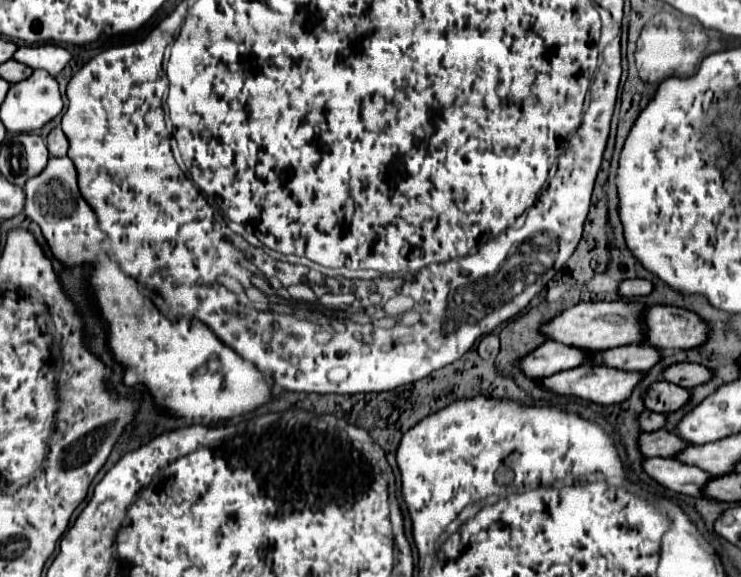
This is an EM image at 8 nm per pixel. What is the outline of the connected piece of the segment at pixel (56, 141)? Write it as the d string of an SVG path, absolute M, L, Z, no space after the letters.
M54 128L54 130L50 130L50 134L46 138L46 146L50 150L50 156L66 156L68 138L64 136L64 132L60 128Z

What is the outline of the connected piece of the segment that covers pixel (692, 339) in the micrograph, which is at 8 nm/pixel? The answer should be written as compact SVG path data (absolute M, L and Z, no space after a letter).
M650 306L646 310L646 330L650 346L662 350L698 348L708 340L710 326L698 314L674 306Z

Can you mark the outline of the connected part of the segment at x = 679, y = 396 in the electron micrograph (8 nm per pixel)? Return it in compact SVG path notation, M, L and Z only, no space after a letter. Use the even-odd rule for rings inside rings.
M656 382L646 392L644 404L648 410L668 414L668 412L680 410L688 400L690 400L690 390L670 384L670 382Z

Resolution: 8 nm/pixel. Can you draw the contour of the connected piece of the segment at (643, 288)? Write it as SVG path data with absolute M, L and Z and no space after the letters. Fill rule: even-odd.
M636 278L636 280L624 280L624 282L620 282L618 294L626 296L626 298L632 298L632 296L648 296L652 290L654 290L652 282Z

